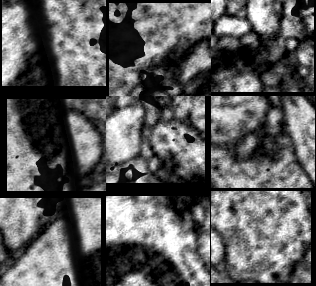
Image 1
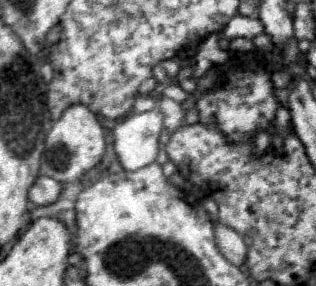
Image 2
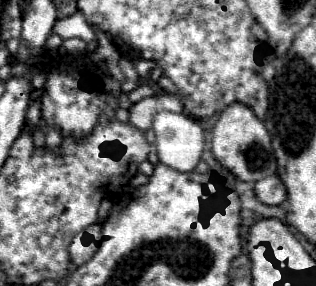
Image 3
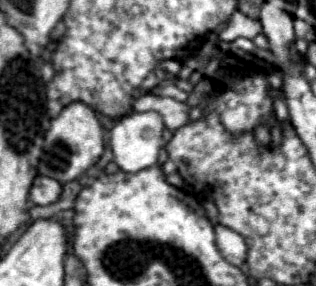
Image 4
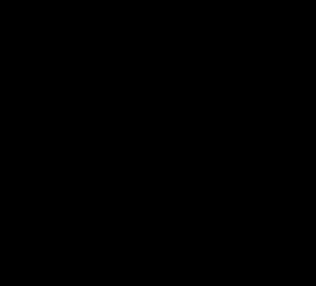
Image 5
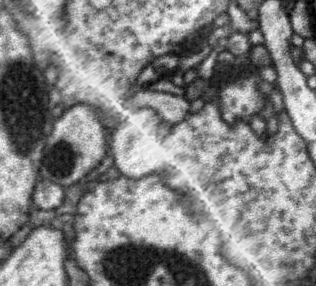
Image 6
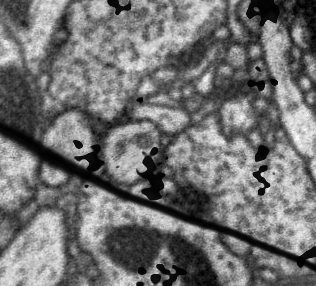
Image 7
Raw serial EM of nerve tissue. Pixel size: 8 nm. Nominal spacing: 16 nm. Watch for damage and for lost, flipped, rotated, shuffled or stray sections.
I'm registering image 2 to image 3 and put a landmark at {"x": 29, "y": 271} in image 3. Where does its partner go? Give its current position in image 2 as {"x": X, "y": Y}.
{"x": 286, "y": 271}

